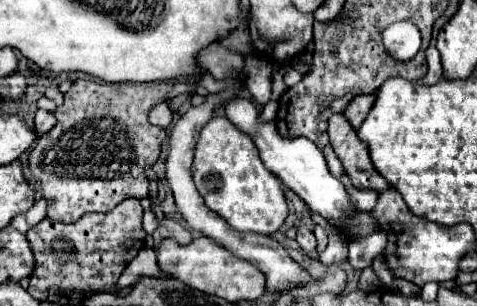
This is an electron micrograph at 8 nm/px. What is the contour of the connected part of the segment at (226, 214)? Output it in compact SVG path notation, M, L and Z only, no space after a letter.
M213 117L201 131L193 159L193 181L205 205L221 215L233 229L243 233L273 235L285 223L289 207L281 181L259 159L259 151L227 117Z

